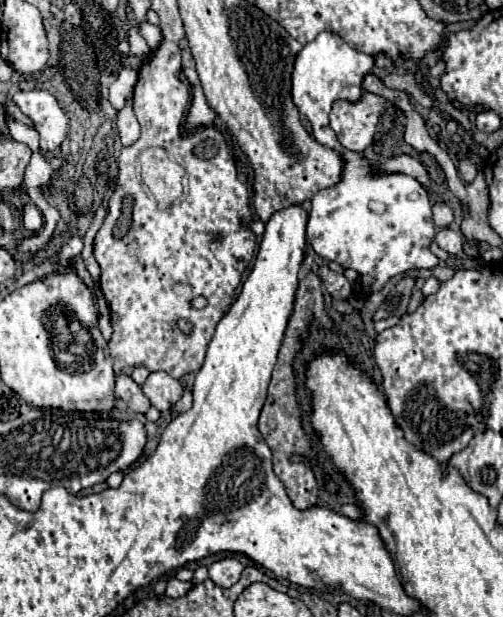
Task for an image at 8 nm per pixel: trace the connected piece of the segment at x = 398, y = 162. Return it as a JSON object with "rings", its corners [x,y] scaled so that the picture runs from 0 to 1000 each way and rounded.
{"rings":[[[805,250],[801,253],[785,253],[785,256],[769,259],[769,263],[757,263],[750,272],[761,276],[761,279],[801,279],[801,282],[813,282],[813,285],[829,288],[845,305],[853,301],[849,276],[837,269],[833,259],[825,259],[817,253],[805,253]]]}

